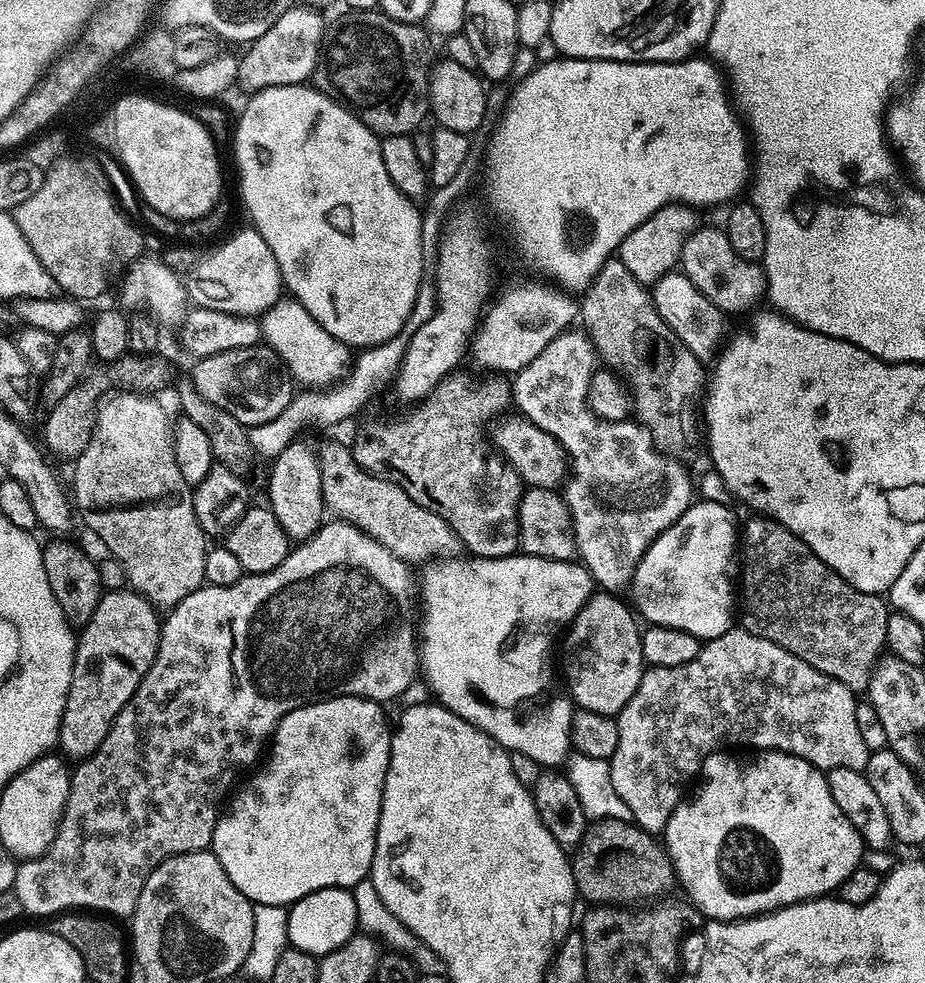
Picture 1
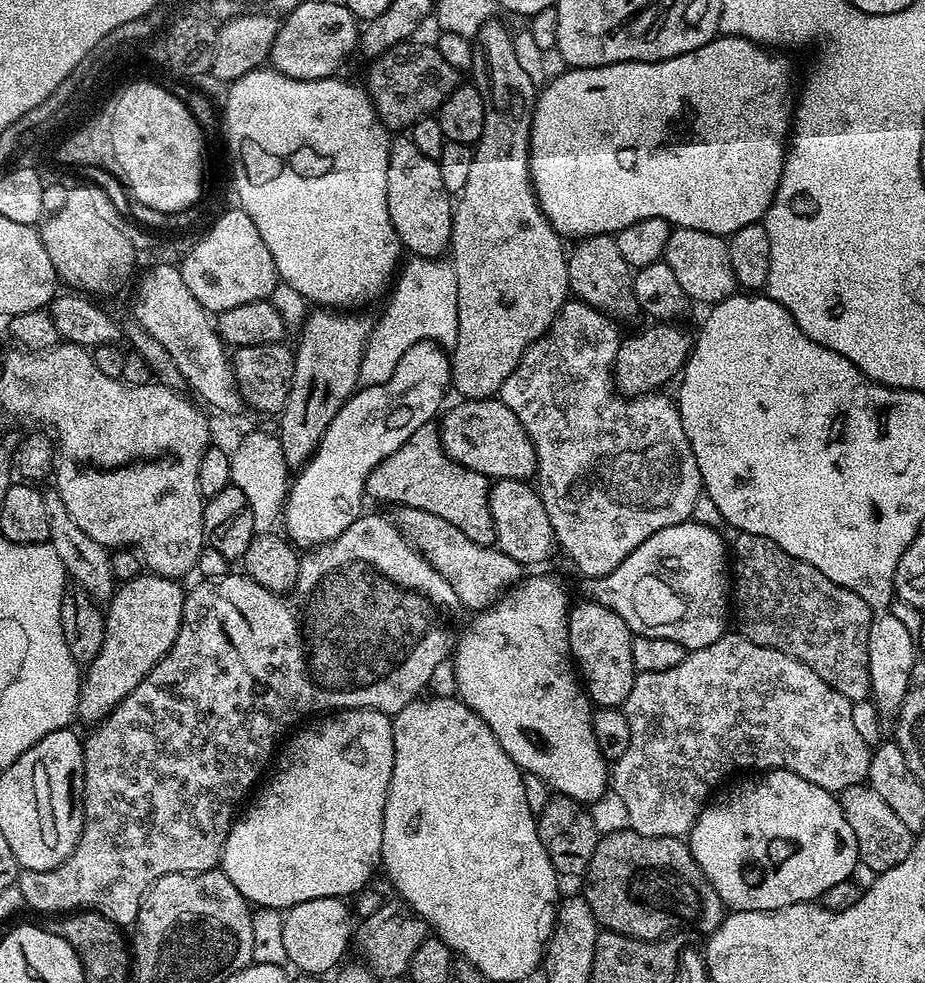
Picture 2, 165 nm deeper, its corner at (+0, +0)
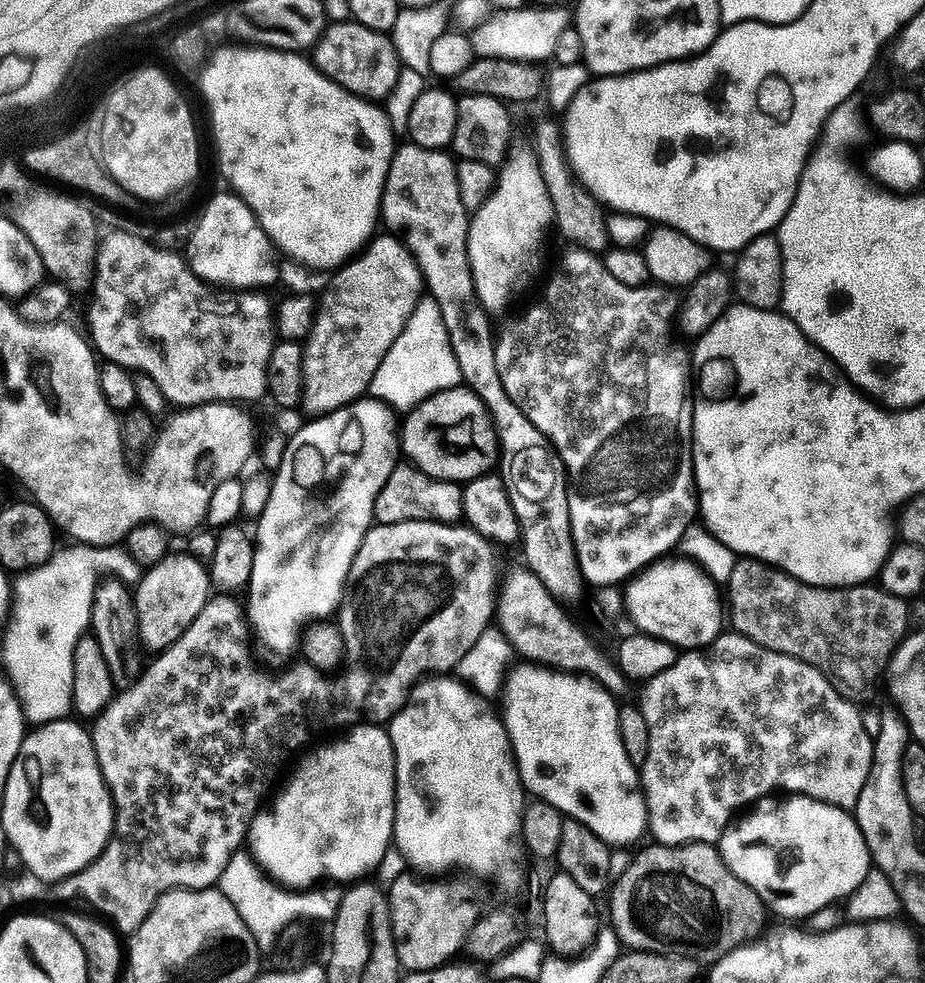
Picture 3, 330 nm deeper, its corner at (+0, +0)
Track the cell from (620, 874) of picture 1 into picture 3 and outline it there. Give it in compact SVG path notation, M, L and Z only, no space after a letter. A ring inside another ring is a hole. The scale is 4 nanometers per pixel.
M649 843L649 848L644 848L624 869L620 872L620 877L613 879L610 884L608 896L608 920L613 932L620 939L621 945L625 949L634 952L663 952L669 956L691 956L697 962L715 962L724 956L730 950L734 950L739 944L746 944L753 940L764 929L764 916L766 917L766 909L758 896L740 878L727 868L724 860L721 859L717 849L711 844L657 844Z

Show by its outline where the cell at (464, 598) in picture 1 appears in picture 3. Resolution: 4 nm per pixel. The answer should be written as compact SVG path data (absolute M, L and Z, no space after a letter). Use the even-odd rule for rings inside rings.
M520 662L516 669L509 671L503 678L502 697L504 696L504 708L502 707L502 719L504 729L508 731L508 737L512 743L512 757L516 759L516 769L520 771L520 783L535 799L550 802L567 819L577 820L582 826L586 826L598 838L602 838L609 846L615 844L632 844L640 835L646 832L646 813L643 804L643 793L639 788L637 765L626 754L620 738L620 728L617 726L620 709L613 693L602 690L600 685L587 674L575 672L561 672L555 668L546 668L543 664Z

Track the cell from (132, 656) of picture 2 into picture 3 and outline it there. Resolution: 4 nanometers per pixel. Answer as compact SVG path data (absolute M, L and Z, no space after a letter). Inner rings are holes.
M169 554L153 568L143 573L140 585L134 588L136 601L136 634L139 643L149 653L159 654L169 648L181 634L198 618L202 606L210 599L210 572L193 556Z

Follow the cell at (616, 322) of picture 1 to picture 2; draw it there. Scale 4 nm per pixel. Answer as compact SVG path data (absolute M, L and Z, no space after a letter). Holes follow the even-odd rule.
M615 235L586 236L577 239L573 244L576 245L573 248L571 245L567 253L568 286L571 295L583 304L589 304L591 308L599 308L617 321L628 320L632 315L637 315L638 305L632 285L634 272L628 267L626 258L622 258Z

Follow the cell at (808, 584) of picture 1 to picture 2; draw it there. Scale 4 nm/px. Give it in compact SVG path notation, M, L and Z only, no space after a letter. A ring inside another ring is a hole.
M736 532L730 540L730 596L736 599L736 628L739 635L758 646L766 646L810 666L822 682L850 701L867 700L871 690L867 664L867 634L873 611L858 594L830 582L822 570L782 550L762 534Z

